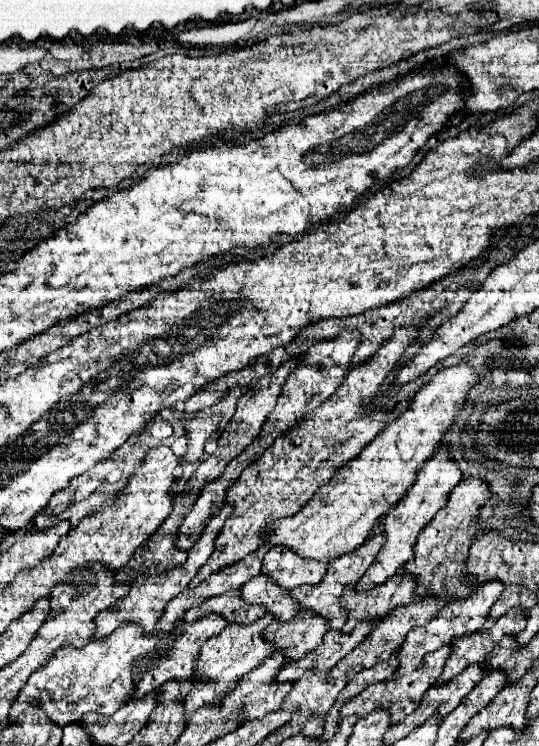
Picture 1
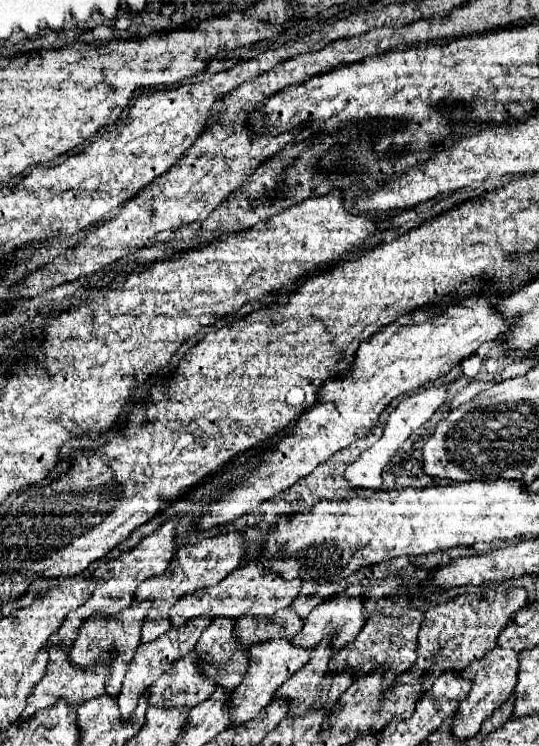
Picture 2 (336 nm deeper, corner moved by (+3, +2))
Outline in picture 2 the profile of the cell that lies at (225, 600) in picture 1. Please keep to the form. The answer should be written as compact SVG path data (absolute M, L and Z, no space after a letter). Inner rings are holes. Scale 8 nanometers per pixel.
M191 651L153 683L153 689L149 689L149 705L195 707L205 701L213 689L213 681L201 673L201 667Z

